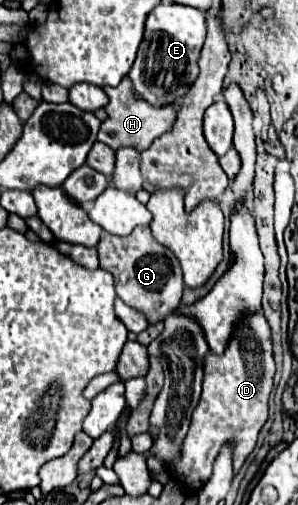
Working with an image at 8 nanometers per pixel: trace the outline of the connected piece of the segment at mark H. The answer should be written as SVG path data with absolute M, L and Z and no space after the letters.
M123 79L123 83L119 83L117 87L105 87L105 93L109 95L109 105L105 107L105 111L109 113L109 119L101 123L97 141L103 141L105 145L109 145L115 151L121 147L129 147L129 145L135 145L139 151L147 149L153 143L153 139L157 139L159 135L169 131L171 123L175 121L173 105L153 109L149 103L139 103L135 99L135 95L131 95L129 79Z

